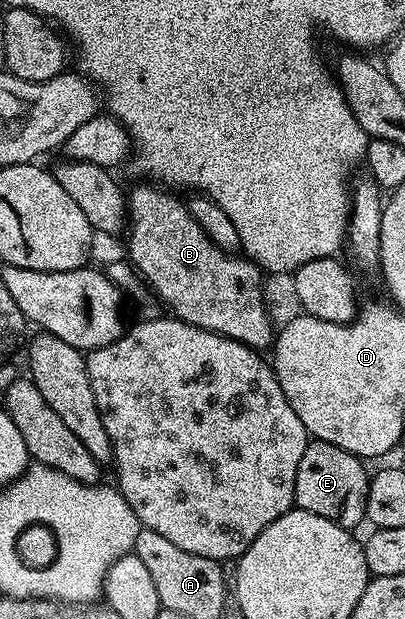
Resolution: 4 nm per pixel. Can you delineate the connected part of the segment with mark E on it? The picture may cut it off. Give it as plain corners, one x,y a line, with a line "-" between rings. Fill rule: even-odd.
313,439
303,449
303,458
299,461
299,473
295,473
295,497
294,504
300,510
310,511
319,517
327,517
335,521
335,525
357,529
365,519
365,506
367,505
367,493
369,492
370,472
365,472
366,464
358,456
347,453
347,449
339,449
339,445
331,445
322,439

